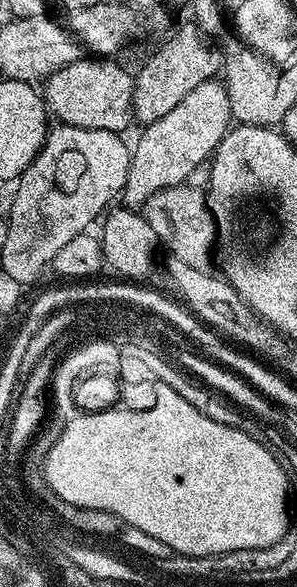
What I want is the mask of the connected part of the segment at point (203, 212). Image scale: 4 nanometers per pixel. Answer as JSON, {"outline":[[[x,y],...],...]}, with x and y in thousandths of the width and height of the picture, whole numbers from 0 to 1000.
{"outline":[[[626,313],[525,327],[481,351],[488,376],[522,392],[532,411],[572,431],[579,441],[630,446],[630,453],[700,458],[704,441],[724,436],[731,380],[704,358],[704,344],[687,325],[636,322]]]}

